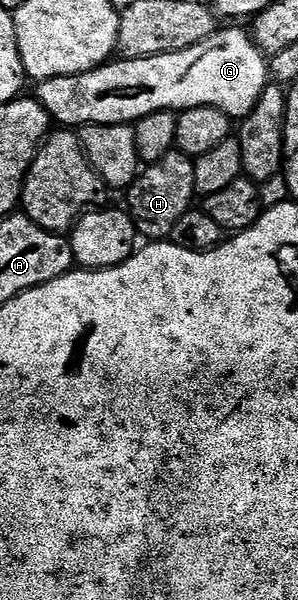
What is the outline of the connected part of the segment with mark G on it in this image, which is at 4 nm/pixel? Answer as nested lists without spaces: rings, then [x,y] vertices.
[[[231,24],[226,28],[216,30],[213,36],[209,36],[201,44],[193,44],[193,48],[185,48],[181,52],[169,52],[168,54],[158,54],[157,56],[145,56],[144,58],[124,58],[120,57],[118,60],[112,60],[105,63],[104,66],[98,66],[96,70],[89,72],[81,72],[73,76],[57,76],[56,78],[47,78],[44,82],[38,83],[33,91],[34,97],[42,102],[44,108],[52,119],[60,127],[63,128],[82,128],[85,126],[126,126],[140,122],[145,116],[153,116],[153,112],[161,112],[162,110],[169,110],[172,112],[182,112],[185,110],[192,110],[193,108],[217,108],[221,112],[225,112],[227,117],[232,120],[242,120],[249,116],[249,112],[253,112],[253,108],[257,104],[257,100],[261,100],[261,92],[269,84],[269,62],[265,57],[259,45],[256,44],[254,37],[250,33],[247,34],[243,30],[238,30],[238,25]]]

